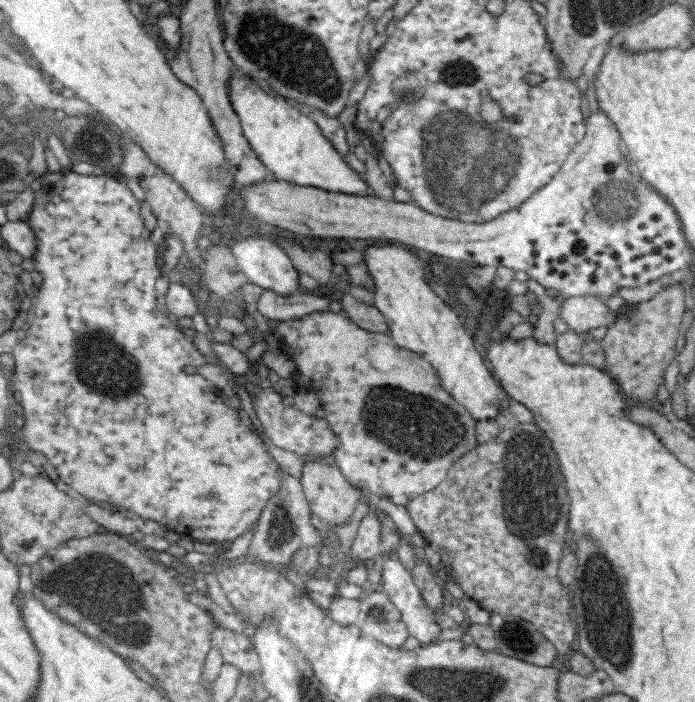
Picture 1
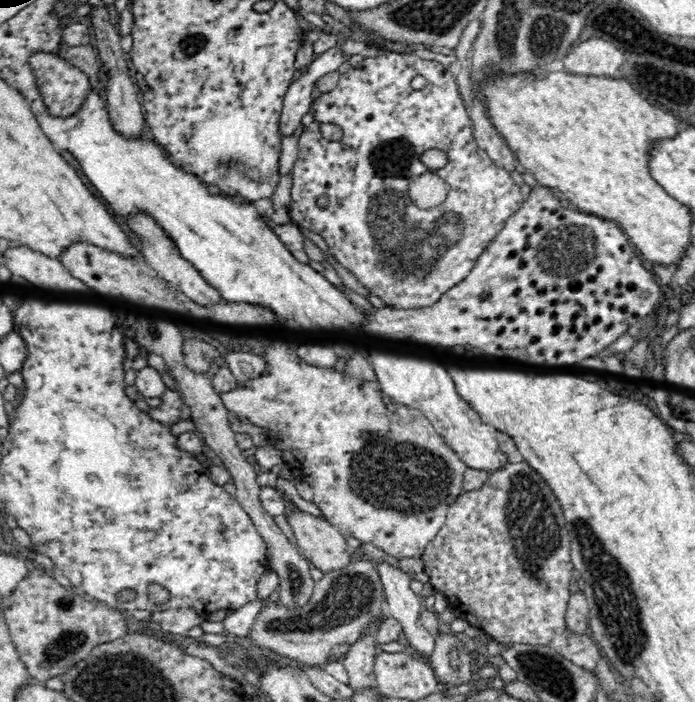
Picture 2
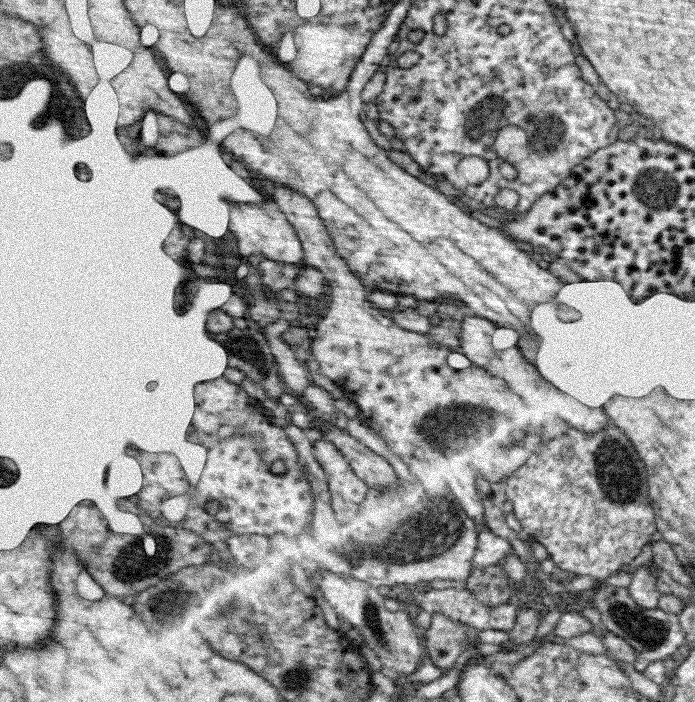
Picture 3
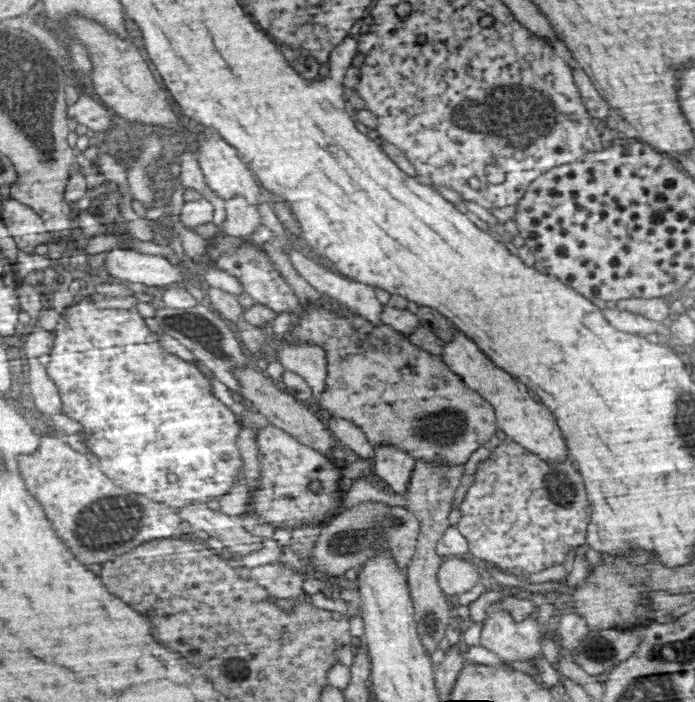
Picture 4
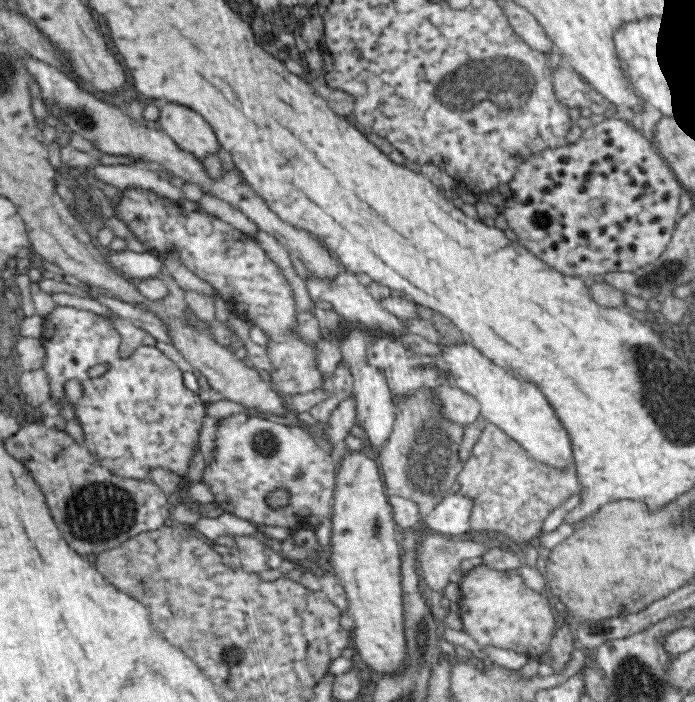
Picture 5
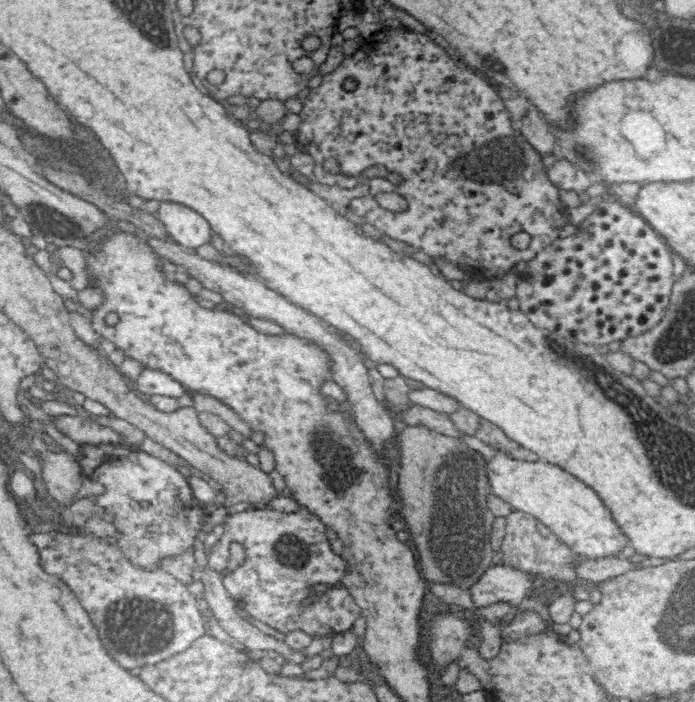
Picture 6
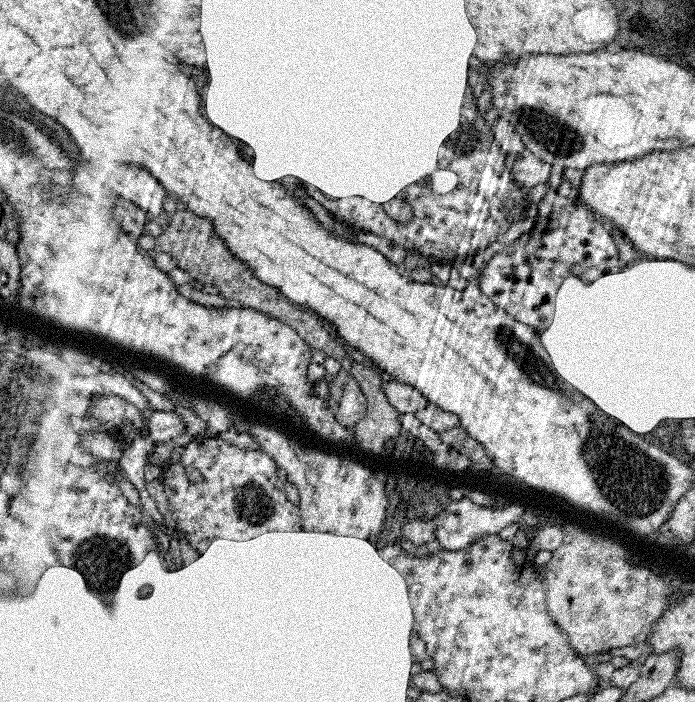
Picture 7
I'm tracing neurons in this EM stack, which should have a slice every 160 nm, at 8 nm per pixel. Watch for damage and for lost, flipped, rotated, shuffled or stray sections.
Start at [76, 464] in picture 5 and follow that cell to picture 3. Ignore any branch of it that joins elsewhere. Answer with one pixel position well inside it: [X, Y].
[124, 550]

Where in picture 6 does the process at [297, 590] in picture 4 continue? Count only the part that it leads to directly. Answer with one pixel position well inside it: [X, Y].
[221, 601]

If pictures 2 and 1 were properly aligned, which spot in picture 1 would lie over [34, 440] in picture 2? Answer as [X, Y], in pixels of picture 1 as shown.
[52, 331]

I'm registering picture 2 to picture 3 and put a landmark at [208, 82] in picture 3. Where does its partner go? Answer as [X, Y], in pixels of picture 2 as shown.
[112, 184]

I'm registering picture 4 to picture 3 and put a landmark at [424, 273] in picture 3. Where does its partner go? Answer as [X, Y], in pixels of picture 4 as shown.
[394, 261]

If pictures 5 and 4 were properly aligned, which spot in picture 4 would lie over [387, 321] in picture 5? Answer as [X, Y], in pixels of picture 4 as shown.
[408, 339]

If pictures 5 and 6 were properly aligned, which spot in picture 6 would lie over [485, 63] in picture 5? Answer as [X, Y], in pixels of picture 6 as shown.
[479, 147]

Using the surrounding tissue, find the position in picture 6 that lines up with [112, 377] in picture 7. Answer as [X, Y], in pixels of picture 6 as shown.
[144, 453]

